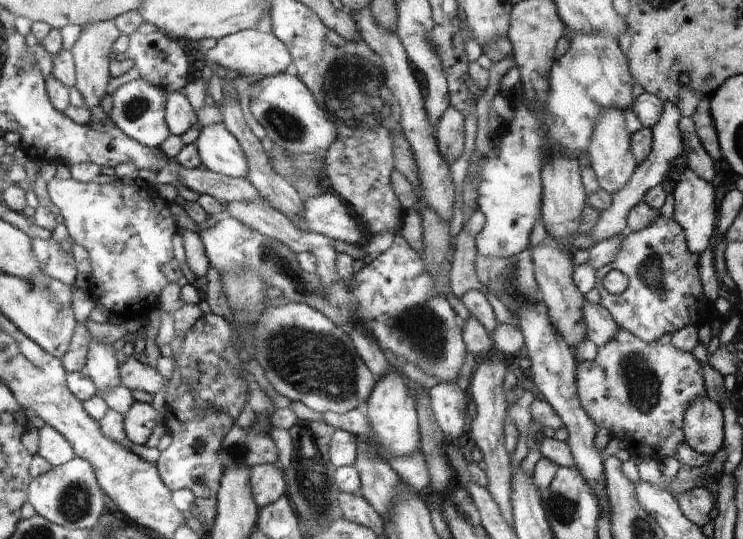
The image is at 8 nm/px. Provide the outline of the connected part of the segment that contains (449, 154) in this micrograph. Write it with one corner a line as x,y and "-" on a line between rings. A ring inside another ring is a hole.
449,104
443,111
440,122
435,126
435,136
438,138
440,153
443,153
448,163
453,164
464,150
464,114

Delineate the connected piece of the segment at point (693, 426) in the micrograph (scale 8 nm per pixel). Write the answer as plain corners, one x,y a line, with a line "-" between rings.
701,397
688,408
683,432
688,444
697,454
714,457
722,449
722,410
708,397

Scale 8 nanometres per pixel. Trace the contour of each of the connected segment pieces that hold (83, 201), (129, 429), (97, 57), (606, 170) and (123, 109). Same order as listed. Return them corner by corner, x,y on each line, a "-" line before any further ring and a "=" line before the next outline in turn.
55,177
47,183
48,194
50,195
54,206
60,209
60,215
64,218
64,225
71,240
75,244
82,246
82,248
88,252
90,262
92,263
92,274
90,274
90,276
83,276
81,283
87,287
93,298
98,299
111,314
125,317
127,320
134,321
134,318
146,318
148,312
158,309
158,306
160,306
160,290
162,290
162,286
168,284
166,274
164,273
164,267
166,267
166,264
168,264
168,262
172,260
172,256
174,256
174,254
172,254
172,236
174,236
174,232
176,232
176,224
174,224
174,218
172,218
172,214
170,214
170,210
168,210
168,204
170,202
158,198
158,196
154,196
154,194
150,194
148,188
142,188
142,186
140,186
140,182
124,184
122,180
119,180
116,177
112,182
108,182
108,184
95,184
93,181
90,183
80,183
72,178
70,178
70,180
61,180
=
135,401
124,415
123,426
129,442
144,445
159,427
162,414
152,404
=
114,19
91,23
82,27
78,40
70,50
75,65
75,87
84,99
84,107
92,112
93,108
99,107
104,94
106,84
110,80
108,76
108,60
112,52
112,44
118,40
120,32
114,24
=
609,109
600,116
596,124
595,139
591,142
590,154
591,168
595,173
599,188
614,197
631,180
632,174
638,167
634,154
631,152
632,135
626,130
624,111
=
143,79
130,80
122,84
112,95
112,105
108,120
118,126
124,134
146,145
147,148
160,148
161,144
171,135
166,122
167,94
160,88
149,84

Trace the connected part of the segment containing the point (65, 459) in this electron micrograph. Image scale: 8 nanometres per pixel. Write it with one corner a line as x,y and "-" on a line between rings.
49,425
40,428
39,456
42,456
52,467
63,466
76,458
70,442

